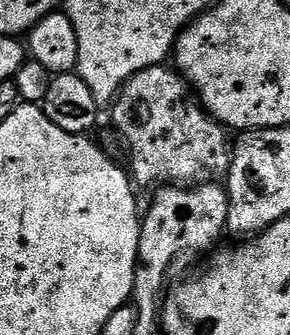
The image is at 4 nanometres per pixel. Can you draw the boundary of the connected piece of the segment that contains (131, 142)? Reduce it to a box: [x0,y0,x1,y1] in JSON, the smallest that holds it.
[113,65,232,188]

